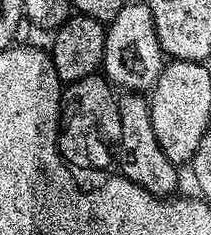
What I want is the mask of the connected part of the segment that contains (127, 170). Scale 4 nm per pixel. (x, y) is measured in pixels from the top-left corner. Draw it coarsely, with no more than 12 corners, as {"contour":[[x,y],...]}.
{"contour":[[118,98],[121,177],[159,199],[173,195],[179,167],[152,132],[150,99]]}

